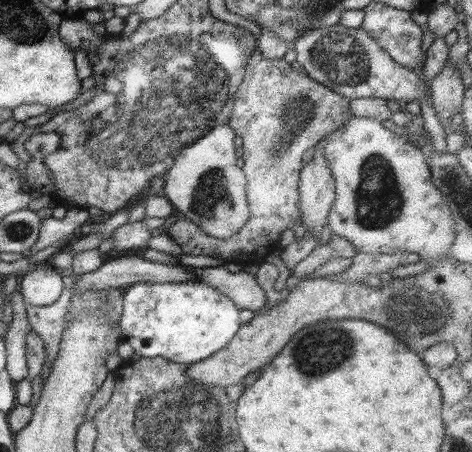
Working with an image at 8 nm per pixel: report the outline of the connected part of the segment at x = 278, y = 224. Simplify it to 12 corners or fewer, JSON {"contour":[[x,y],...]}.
{"contour":[[255,46],[226,124],[249,219],[224,240],[181,216],[181,253],[263,263],[299,232],[302,154],[349,99]]}

